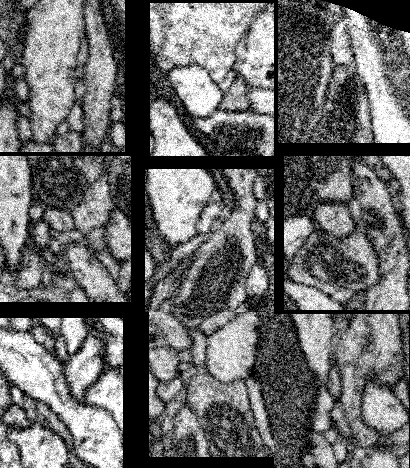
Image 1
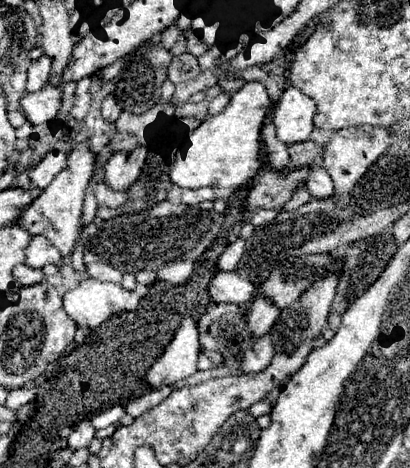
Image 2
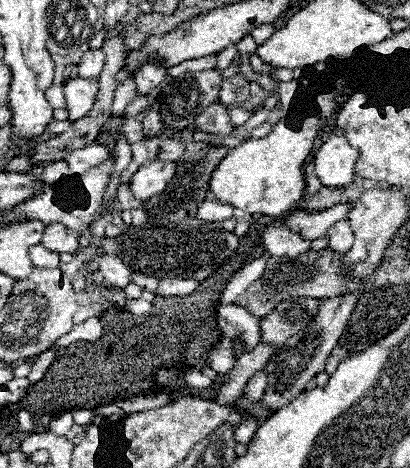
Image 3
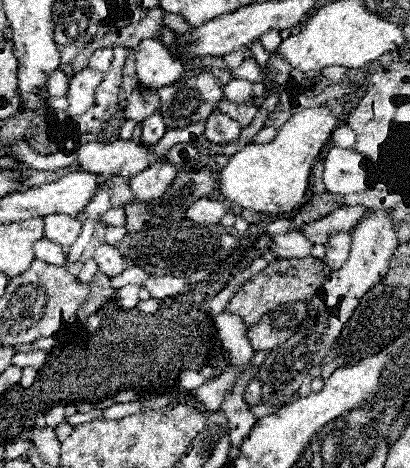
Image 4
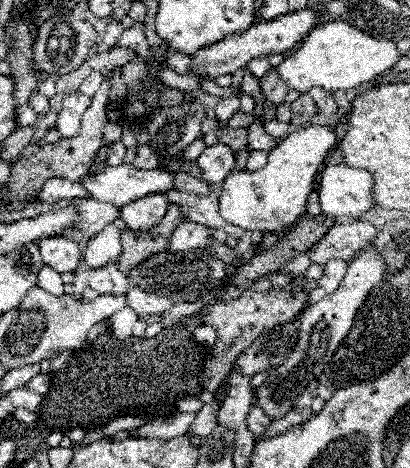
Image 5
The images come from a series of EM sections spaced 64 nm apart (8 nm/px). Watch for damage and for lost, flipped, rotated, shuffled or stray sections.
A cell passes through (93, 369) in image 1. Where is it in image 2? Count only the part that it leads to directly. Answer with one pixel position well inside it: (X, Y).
(0, 208)

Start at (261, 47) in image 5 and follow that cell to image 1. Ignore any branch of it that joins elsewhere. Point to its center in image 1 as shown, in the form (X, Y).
(10, 191)

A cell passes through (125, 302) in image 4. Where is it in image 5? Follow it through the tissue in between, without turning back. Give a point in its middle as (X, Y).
(122, 325)

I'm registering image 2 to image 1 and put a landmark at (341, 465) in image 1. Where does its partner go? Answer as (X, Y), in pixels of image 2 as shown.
(76, 462)

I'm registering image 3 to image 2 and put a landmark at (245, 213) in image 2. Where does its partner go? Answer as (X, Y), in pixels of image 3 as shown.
(264, 242)

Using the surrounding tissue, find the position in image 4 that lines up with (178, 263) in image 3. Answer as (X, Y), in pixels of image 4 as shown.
(177, 262)

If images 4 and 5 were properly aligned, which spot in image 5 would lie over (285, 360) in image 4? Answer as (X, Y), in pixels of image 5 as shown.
(283, 381)

